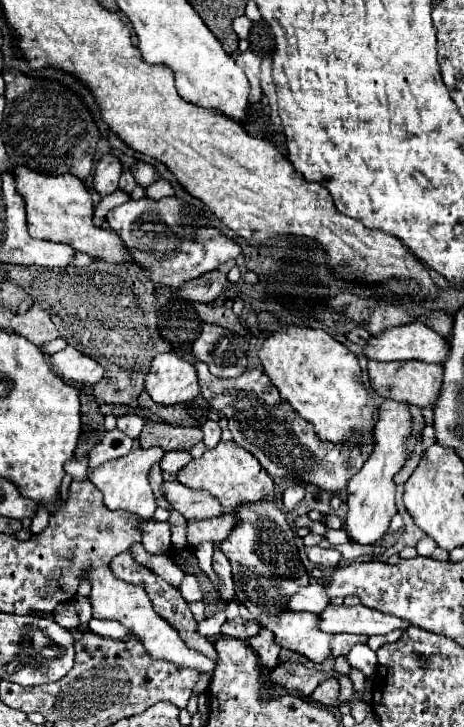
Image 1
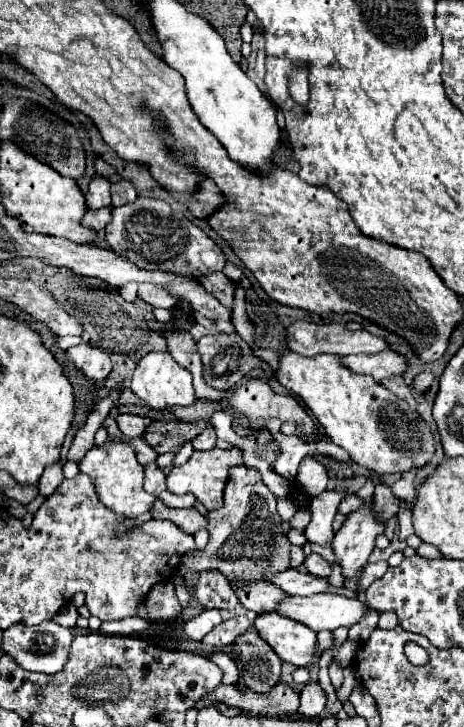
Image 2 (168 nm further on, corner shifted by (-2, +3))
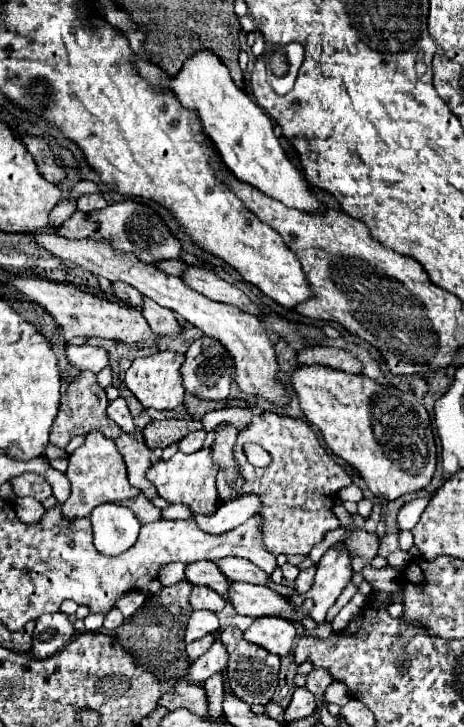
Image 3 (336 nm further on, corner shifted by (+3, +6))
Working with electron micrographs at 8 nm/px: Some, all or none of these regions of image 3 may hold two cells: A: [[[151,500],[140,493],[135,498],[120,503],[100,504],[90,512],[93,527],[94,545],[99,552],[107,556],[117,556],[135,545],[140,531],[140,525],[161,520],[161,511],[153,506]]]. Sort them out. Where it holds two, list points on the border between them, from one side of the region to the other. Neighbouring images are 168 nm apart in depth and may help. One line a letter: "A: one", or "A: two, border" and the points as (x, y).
A: two, border (121, 504), (125, 505), (134, 514), (140, 524)

